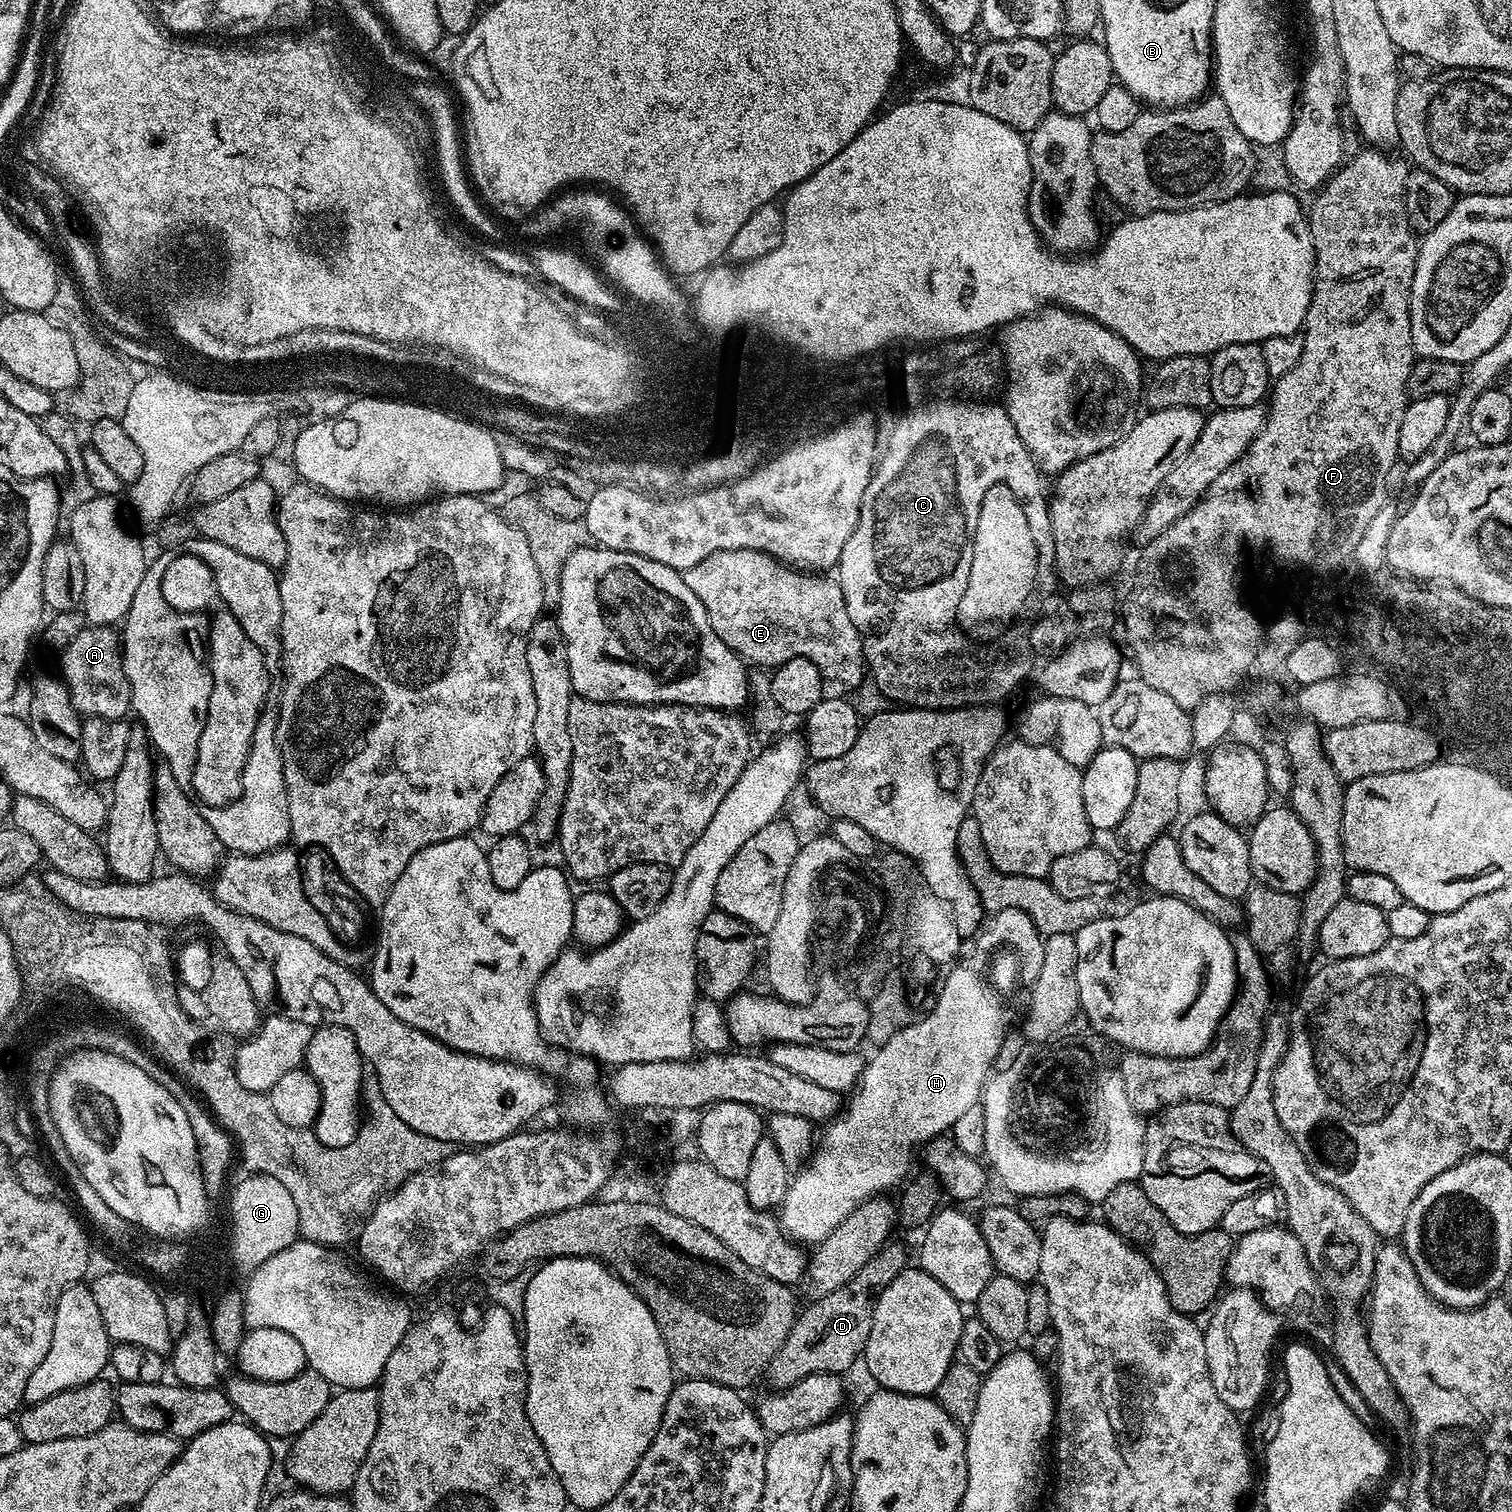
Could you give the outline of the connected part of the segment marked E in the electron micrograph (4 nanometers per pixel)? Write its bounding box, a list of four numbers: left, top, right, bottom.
[682,548,866,688]

